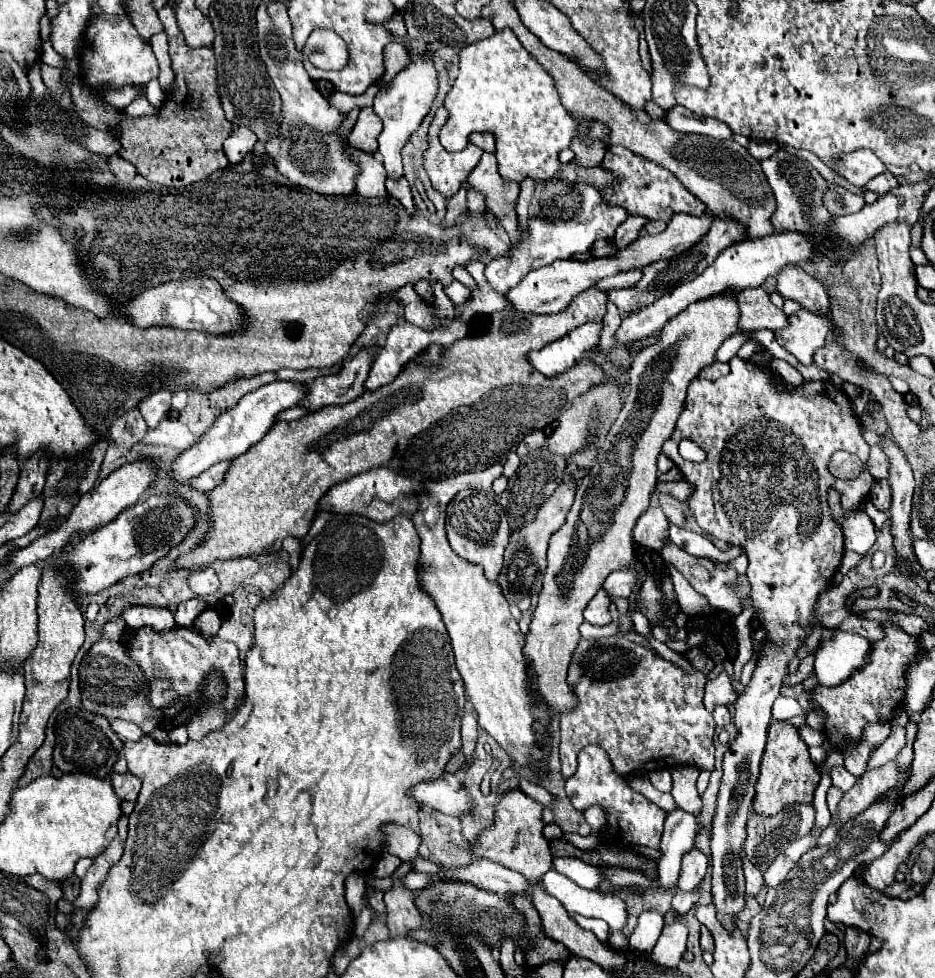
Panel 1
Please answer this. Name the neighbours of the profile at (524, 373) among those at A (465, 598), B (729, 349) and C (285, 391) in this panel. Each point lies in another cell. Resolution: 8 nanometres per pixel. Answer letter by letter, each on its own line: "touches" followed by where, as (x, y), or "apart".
A: touches (444, 477)
B: apart
C: touches (254, 443)

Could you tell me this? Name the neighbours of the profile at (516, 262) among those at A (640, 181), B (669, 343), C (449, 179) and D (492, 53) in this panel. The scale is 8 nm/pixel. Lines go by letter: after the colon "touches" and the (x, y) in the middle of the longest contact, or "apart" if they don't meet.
A: touches (614, 203)
B: apart
C: apart
D: touches (547, 179)

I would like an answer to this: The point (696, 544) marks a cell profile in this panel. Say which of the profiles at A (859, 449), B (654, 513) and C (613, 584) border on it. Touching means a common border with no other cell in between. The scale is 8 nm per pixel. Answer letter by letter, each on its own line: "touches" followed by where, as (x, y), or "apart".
A: touches (737, 546)
B: touches (668, 531)
C: apart

